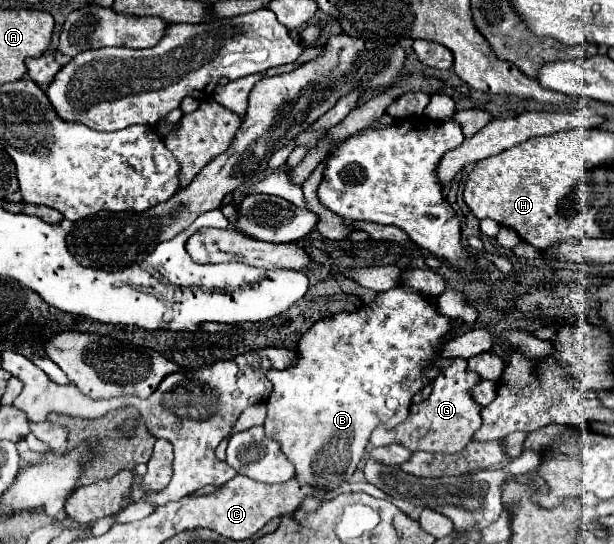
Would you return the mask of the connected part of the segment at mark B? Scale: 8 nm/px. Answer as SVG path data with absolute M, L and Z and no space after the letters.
M397 286L385 292L379 292L375 296L375 300L355 312L339 312L333 314L329 318L323 318L319 322L315 322L299 340L297 344L297 364L289 366L287 370L269 370L267 378L273 382L273 392L269 396L269 400L265 402L267 406L267 418L265 418L265 432L269 438L275 438L281 444L281 452L295 464L295 478L299 482L311 484L311 486L339 486L341 482L351 480L355 468L359 466L361 458L365 456L365 448L369 444L369 436L375 430L377 424L385 424L387 428L397 426L399 422L403 422L409 416L409 406L411 406L411 398L429 382L433 382L435 376L439 376L439 370L435 368L435 360L439 358L439 350L443 348L443 340L445 336L453 330L453 320L443 316L439 312L439 308L435 304L431 304L431 298L427 298L425 294L417 292L415 288L409 286Z

